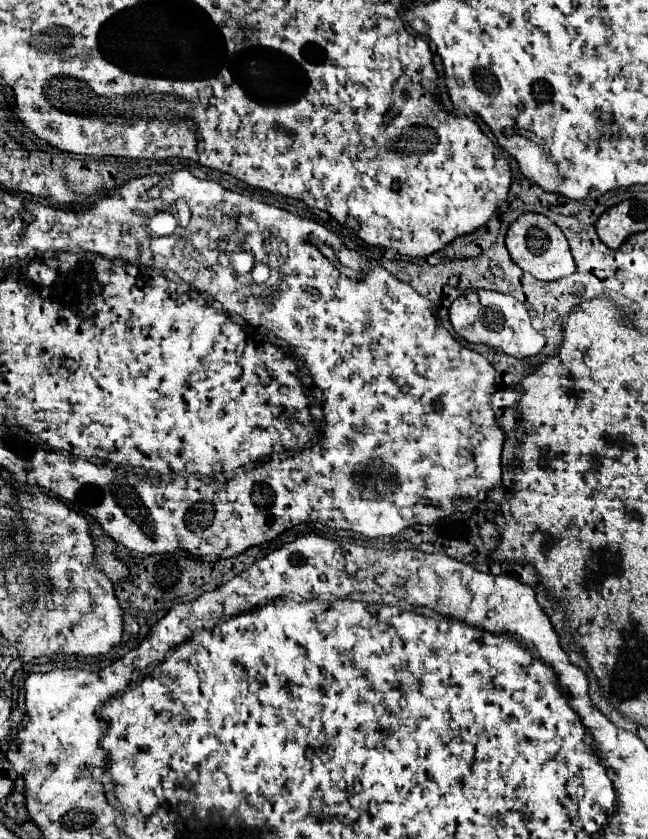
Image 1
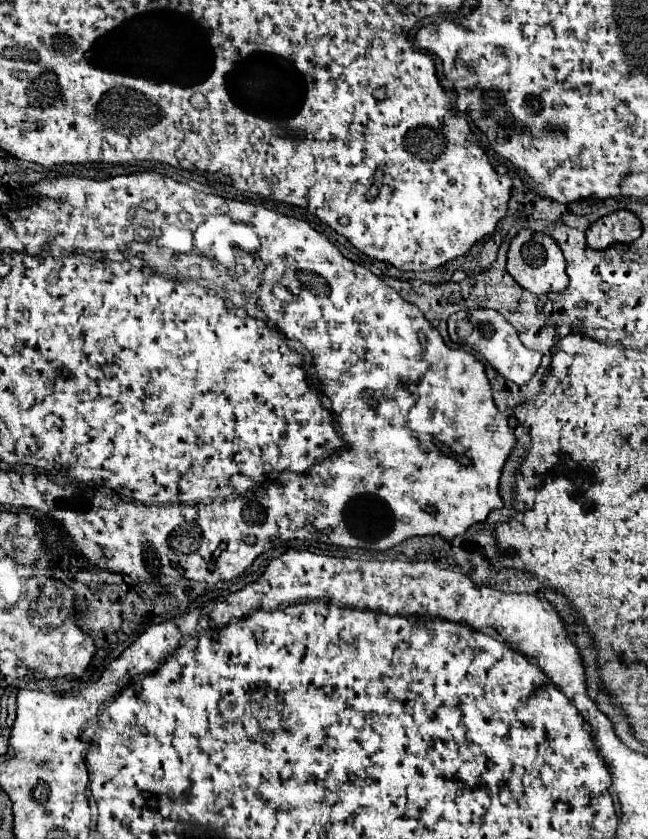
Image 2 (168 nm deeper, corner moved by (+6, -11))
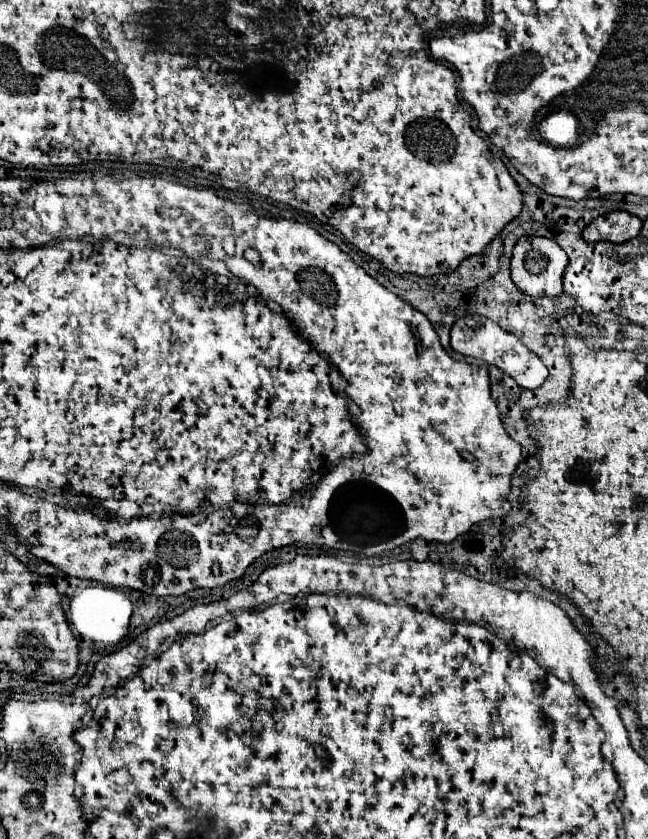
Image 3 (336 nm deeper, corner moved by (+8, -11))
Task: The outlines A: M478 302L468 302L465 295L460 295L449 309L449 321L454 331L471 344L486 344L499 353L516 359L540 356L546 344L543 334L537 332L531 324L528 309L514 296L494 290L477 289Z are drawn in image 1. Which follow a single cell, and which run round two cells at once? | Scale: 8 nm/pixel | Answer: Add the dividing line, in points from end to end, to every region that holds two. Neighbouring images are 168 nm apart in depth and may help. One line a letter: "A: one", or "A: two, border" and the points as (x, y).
A: one

